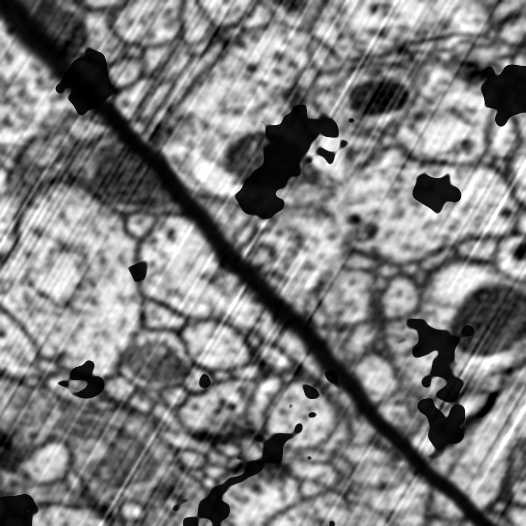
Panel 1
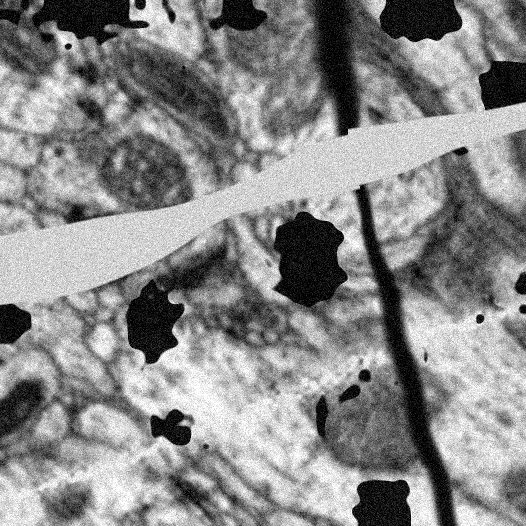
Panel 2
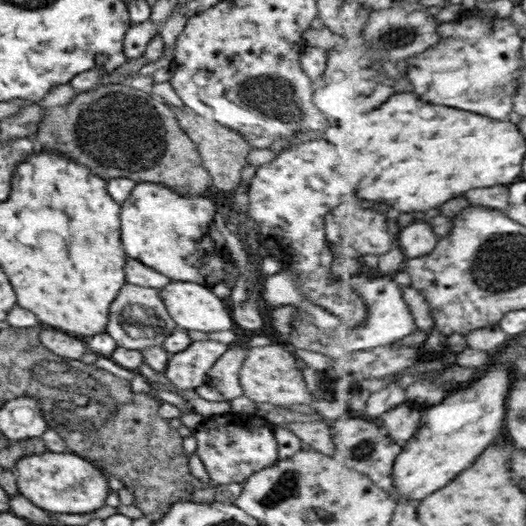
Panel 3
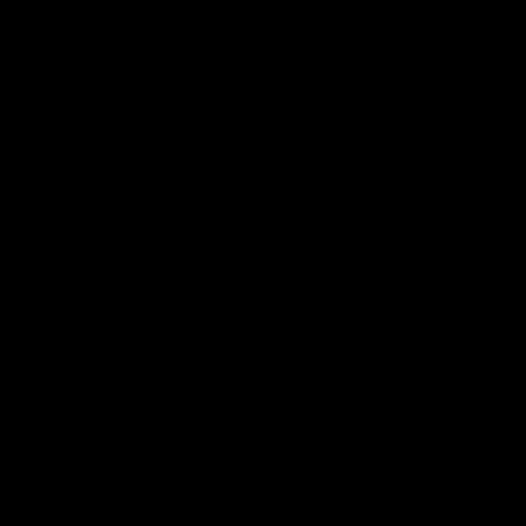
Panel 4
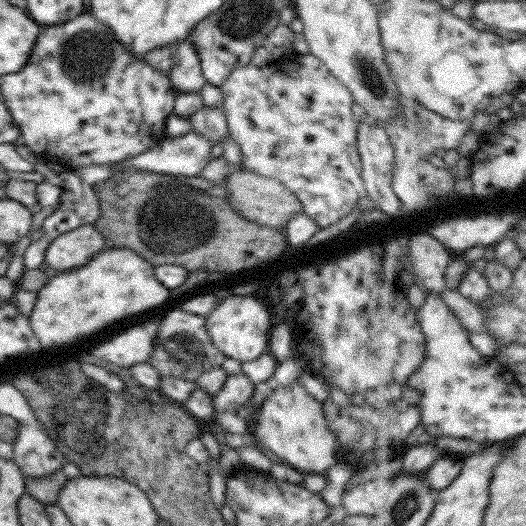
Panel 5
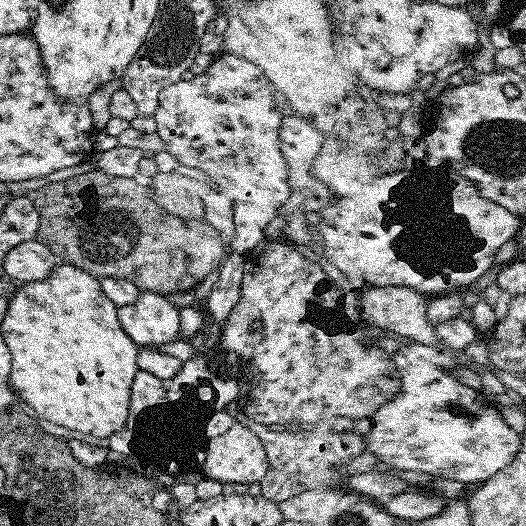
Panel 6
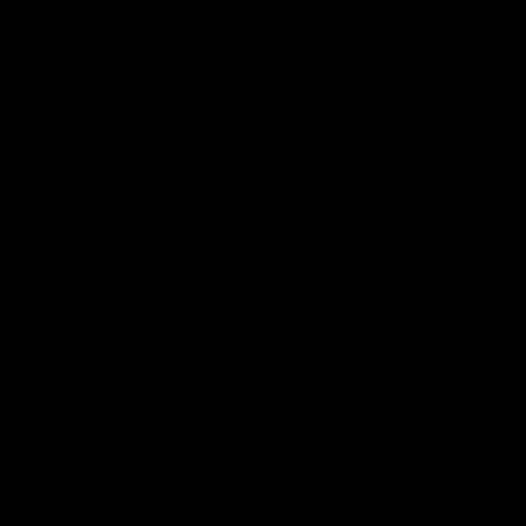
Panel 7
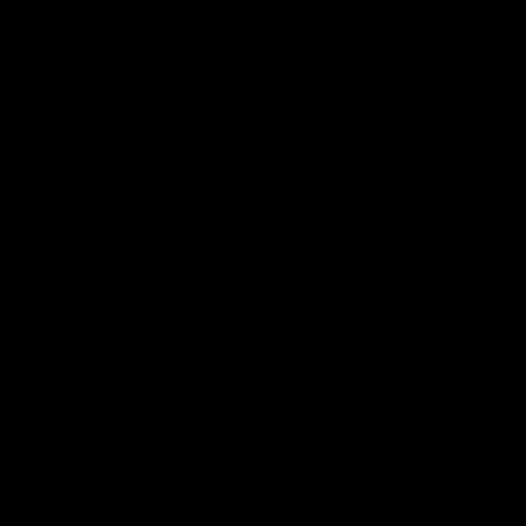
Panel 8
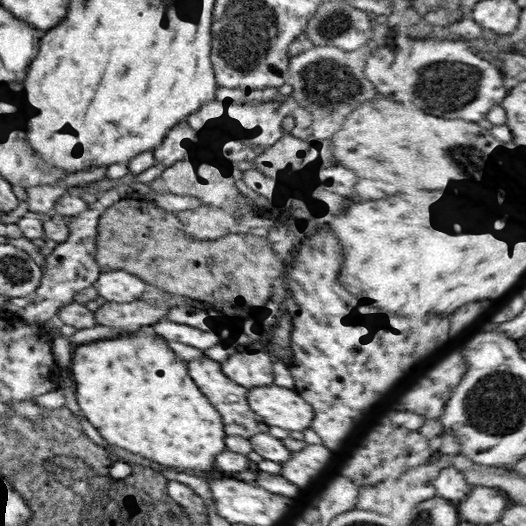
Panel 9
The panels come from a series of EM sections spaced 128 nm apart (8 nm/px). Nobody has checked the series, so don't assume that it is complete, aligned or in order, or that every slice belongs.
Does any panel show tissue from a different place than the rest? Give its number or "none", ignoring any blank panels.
2

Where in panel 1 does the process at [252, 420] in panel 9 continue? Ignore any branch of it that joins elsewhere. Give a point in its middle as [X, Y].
[151, 354]

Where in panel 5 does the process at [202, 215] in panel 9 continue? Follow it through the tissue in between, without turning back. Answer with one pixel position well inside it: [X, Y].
[262, 198]

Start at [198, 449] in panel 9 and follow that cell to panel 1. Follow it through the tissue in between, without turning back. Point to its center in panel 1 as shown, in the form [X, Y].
[71, 281]

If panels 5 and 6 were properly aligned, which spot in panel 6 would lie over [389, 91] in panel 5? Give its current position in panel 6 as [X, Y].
[327, 69]

